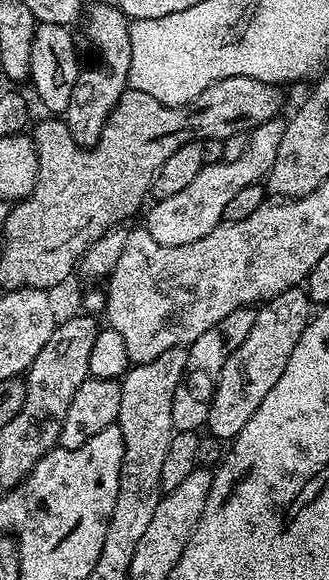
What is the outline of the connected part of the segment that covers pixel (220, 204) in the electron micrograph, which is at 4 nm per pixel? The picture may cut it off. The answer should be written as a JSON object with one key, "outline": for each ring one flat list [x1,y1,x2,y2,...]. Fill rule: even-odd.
{"outline":[[281,119,264,122,259,128,255,128,249,133,246,152,239,160,227,164,207,162,202,165,200,174,196,174,196,178,192,178,192,182,188,182,188,186,184,186,184,190,180,190,180,194,172,194,163,200,155,199,154,205,152,205,153,203,149,205,150,213,147,214,146,221,144,221,146,232,152,234,152,238,156,242,169,248,191,244,207,236,214,228,223,223,224,206,228,206,229,200,239,190,244,190,244,186,259,183,269,173,271,166,276,162,276,150,280,150,280,138,284,138,285,129,286,125]]}

